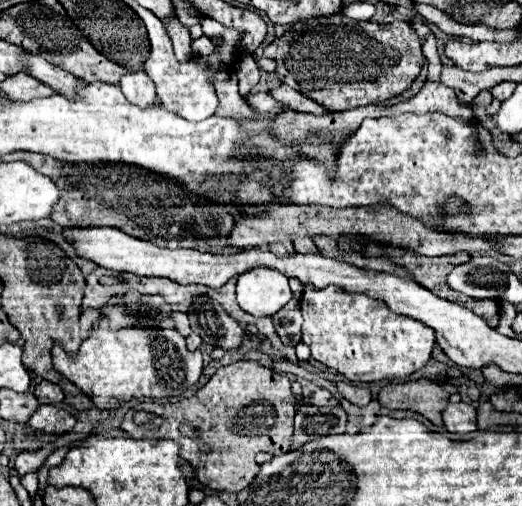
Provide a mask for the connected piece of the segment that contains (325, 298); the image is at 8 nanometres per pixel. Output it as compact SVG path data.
M304 288L300 300L304 326L302 326L302 342L310 346L312 358L320 364L344 374L352 382L378 382L386 378L406 378L416 370L424 368L430 360L434 348L434 330L418 324L416 320L408 320L406 316L398 316L386 308L386 304L378 300L370 300L364 294L346 294L338 292L338 288L326 288L326 292L314 292L312 288Z

